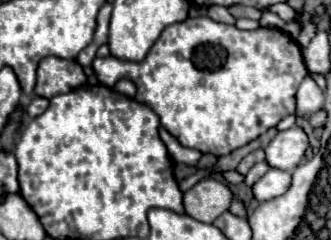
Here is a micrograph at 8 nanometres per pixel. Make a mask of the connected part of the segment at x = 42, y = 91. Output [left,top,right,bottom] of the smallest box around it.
[34,57,86,99]

